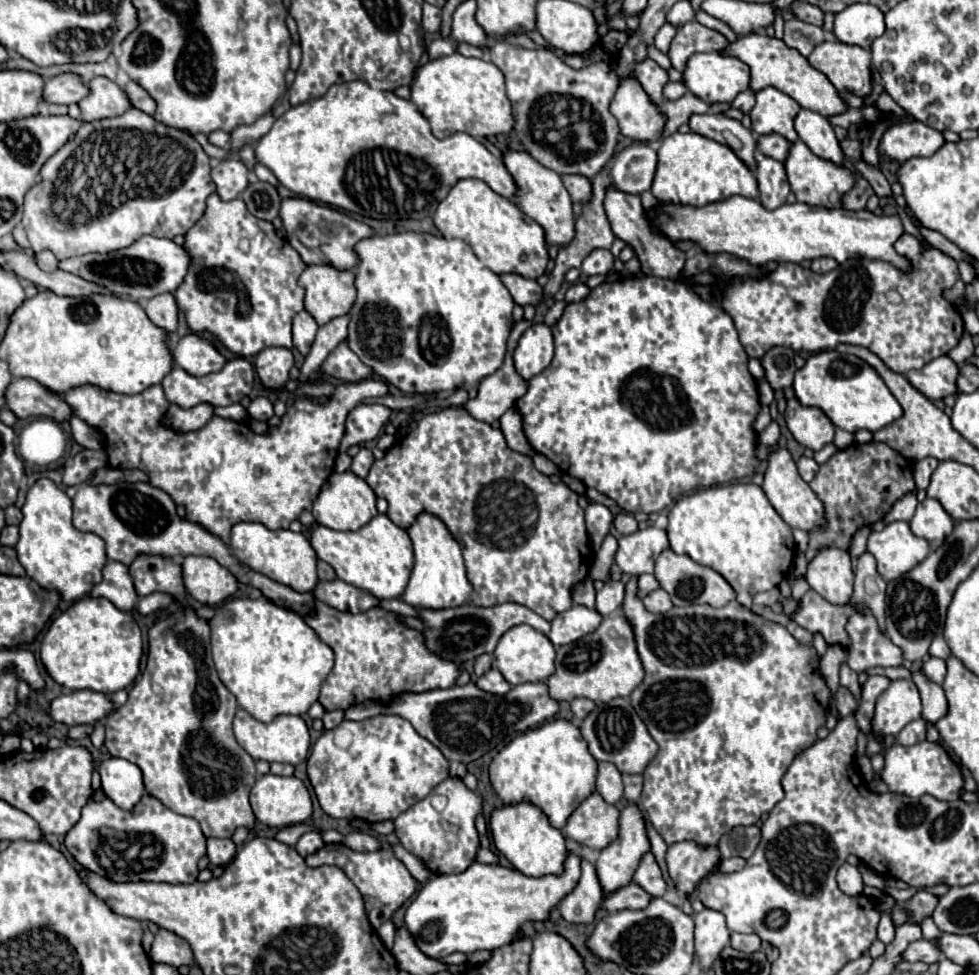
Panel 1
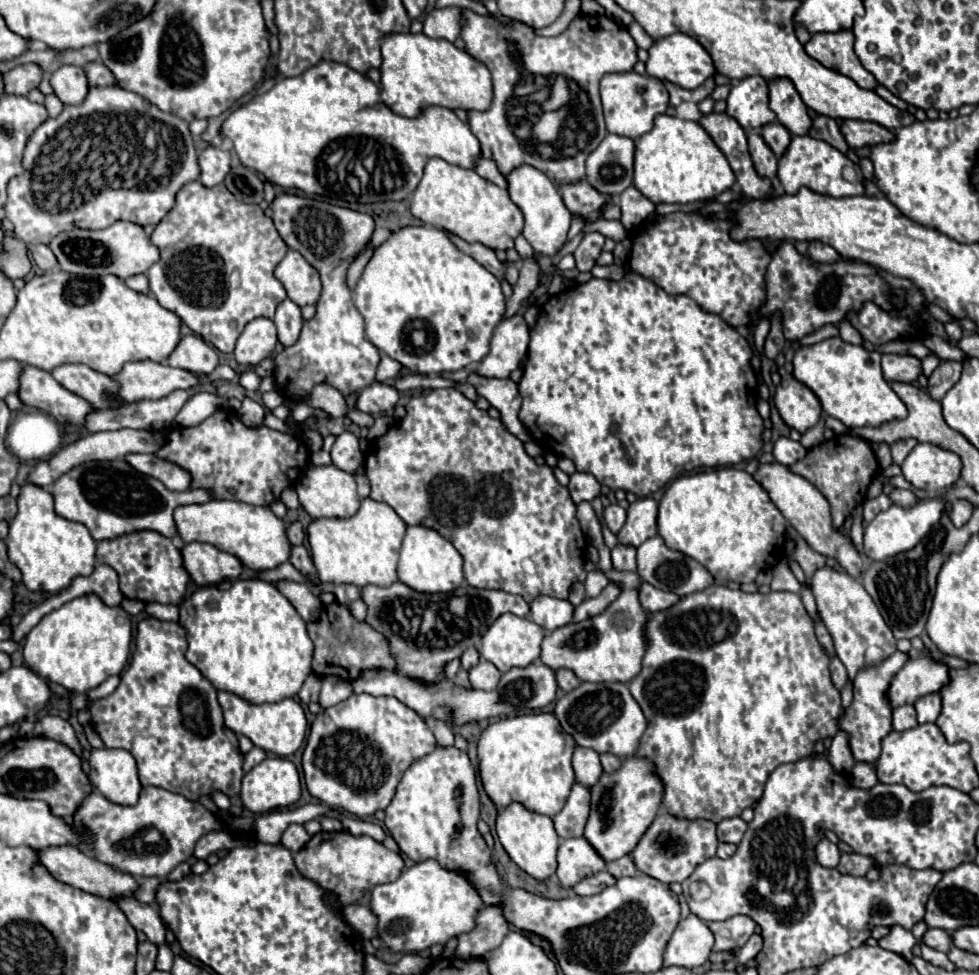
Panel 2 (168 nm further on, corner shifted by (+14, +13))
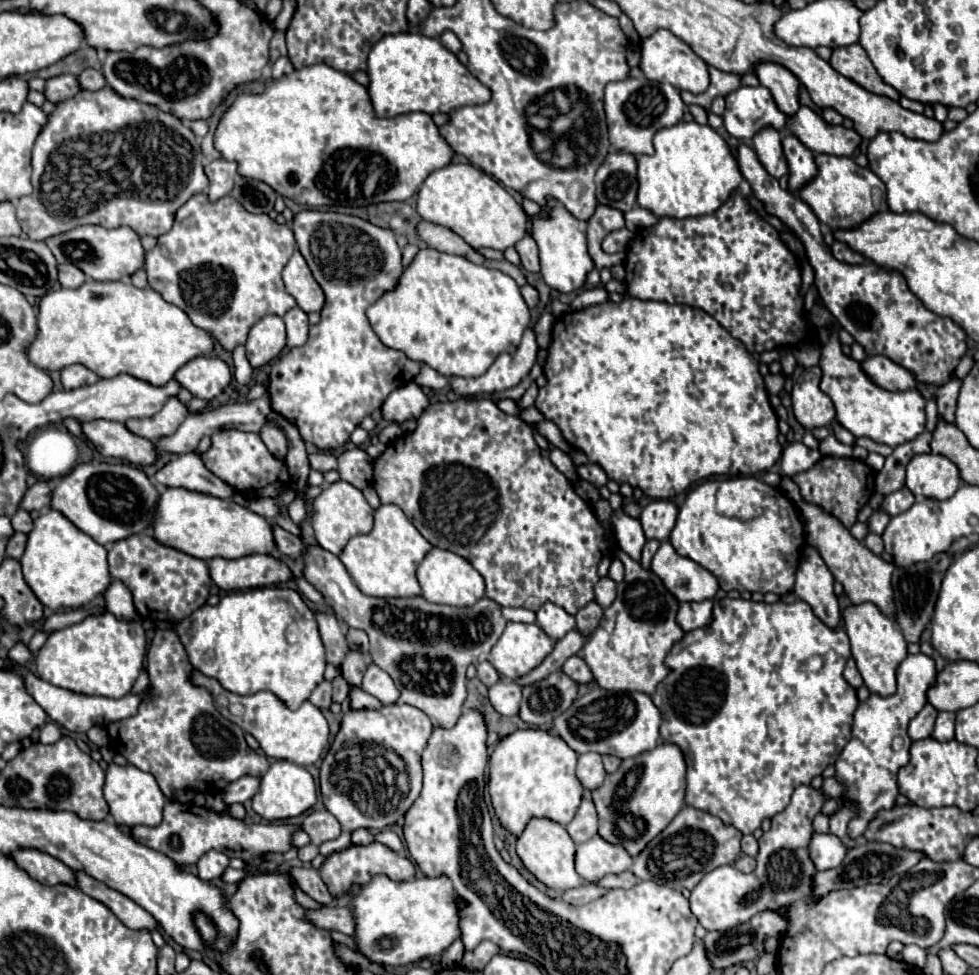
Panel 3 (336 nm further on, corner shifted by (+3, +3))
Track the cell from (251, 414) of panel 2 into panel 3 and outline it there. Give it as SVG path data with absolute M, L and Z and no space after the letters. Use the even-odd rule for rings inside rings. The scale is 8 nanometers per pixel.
M267 422L267 426L263 426L263 430L259 430L259 436L275 458L285 458L287 438L285 438L283 430L279 430L277 426L271 426L271 422Z

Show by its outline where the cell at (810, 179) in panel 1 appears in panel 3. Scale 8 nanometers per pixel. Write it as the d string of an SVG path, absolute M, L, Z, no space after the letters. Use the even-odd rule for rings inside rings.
M815 154L815 164L817 174L799 188L797 196L807 202L807 206L811 206L821 224L827 224L829 228L853 228L873 216L877 210L887 210L885 202L881 206L873 204L871 188L879 188L883 192L885 184L869 168L857 166L853 158L833 154Z

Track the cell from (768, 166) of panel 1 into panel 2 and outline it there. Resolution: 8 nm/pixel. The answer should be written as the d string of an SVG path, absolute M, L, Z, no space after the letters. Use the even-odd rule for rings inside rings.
M750 134L748 136L748 144L750 144L750 156L754 160L756 172L760 176L774 178L776 176L776 168L778 168L778 158L770 150L770 146L764 142L764 138L760 134Z

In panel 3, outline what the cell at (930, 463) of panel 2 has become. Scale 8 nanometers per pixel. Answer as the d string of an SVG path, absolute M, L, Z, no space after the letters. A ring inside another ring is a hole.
M919 454L907 466L905 486L915 496L925 498L951 498L961 486L959 468L945 456L939 454Z

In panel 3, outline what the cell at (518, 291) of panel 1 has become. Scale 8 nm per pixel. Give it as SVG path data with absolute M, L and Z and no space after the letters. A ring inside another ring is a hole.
M421 222L417 226L417 232L419 232L421 240L425 240L431 248L435 248L439 252L465 256L473 264L483 264L485 262L485 256L481 256L475 248L471 248L461 236L457 236L449 228L443 228L443 226L437 226L437 224L429 224L429 222Z

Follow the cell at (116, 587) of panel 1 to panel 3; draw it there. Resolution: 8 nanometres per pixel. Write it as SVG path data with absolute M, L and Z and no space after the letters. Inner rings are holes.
M117 580L111 582L111 586L105 590L103 598L105 598L105 610L115 614L115 618L119 618L119 620L137 618L137 610L133 606L131 592L127 590L127 586L123 586L123 582L117 582Z

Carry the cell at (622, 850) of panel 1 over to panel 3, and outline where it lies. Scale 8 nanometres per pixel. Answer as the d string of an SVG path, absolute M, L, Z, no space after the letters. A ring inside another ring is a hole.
M659 744L635 758L621 762L615 774L607 774L601 788L593 792L599 814L599 836L605 842L623 846L635 858L685 806L685 760L677 746Z

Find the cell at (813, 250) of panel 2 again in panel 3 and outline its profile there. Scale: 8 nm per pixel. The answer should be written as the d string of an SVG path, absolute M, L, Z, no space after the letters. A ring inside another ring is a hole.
M835 242L835 244L831 246L831 252L833 252L833 256L835 256L839 262L845 262L845 264L865 264L865 262L867 262L861 254L849 250L849 248L847 248L845 244L841 244L841 242Z

